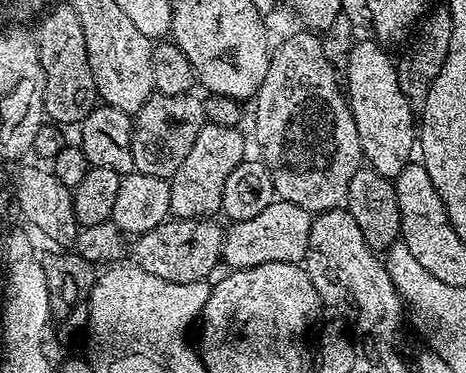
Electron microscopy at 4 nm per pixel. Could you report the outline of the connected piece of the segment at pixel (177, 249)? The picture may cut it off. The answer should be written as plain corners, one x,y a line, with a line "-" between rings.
169,217
167,222
158,224
158,228
150,228
150,232
139,235
132,246
131,261
140,270
150,272
150,276
158,276
162,280
170,280
174,284
200,284
217,265
222,262
225,227
212,222
211,217
178,218

